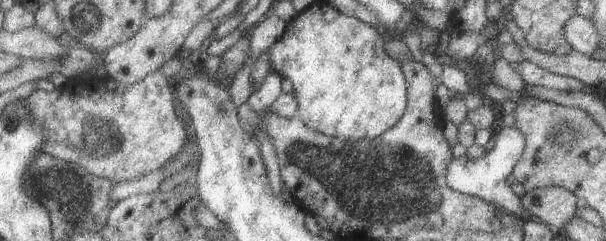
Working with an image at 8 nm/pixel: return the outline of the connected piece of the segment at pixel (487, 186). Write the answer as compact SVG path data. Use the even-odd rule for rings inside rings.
M503 128L497 134L492 151L483 159L468 159L466 156L457 157L449 168L451 187L470 196L479 196L488 202L498 205L502 210L522 220L532 219L532 215L522 206L521 198L512 191L508 177L513 174L516 163L523 157L526 148L525 136L515 128Z

